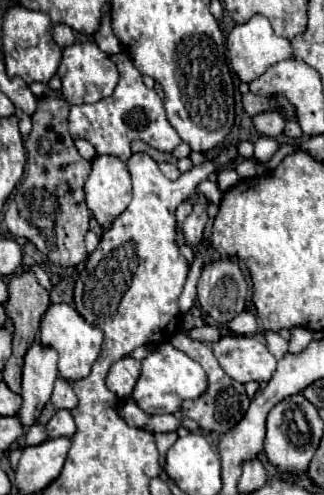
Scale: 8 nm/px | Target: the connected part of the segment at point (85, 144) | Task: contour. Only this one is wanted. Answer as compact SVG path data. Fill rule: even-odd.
M75 139L75 147L77 147L77 151L87 159L87 161L91 161L93 157L95 157L95 147L91 147L91 143L87 141L87 139Z

